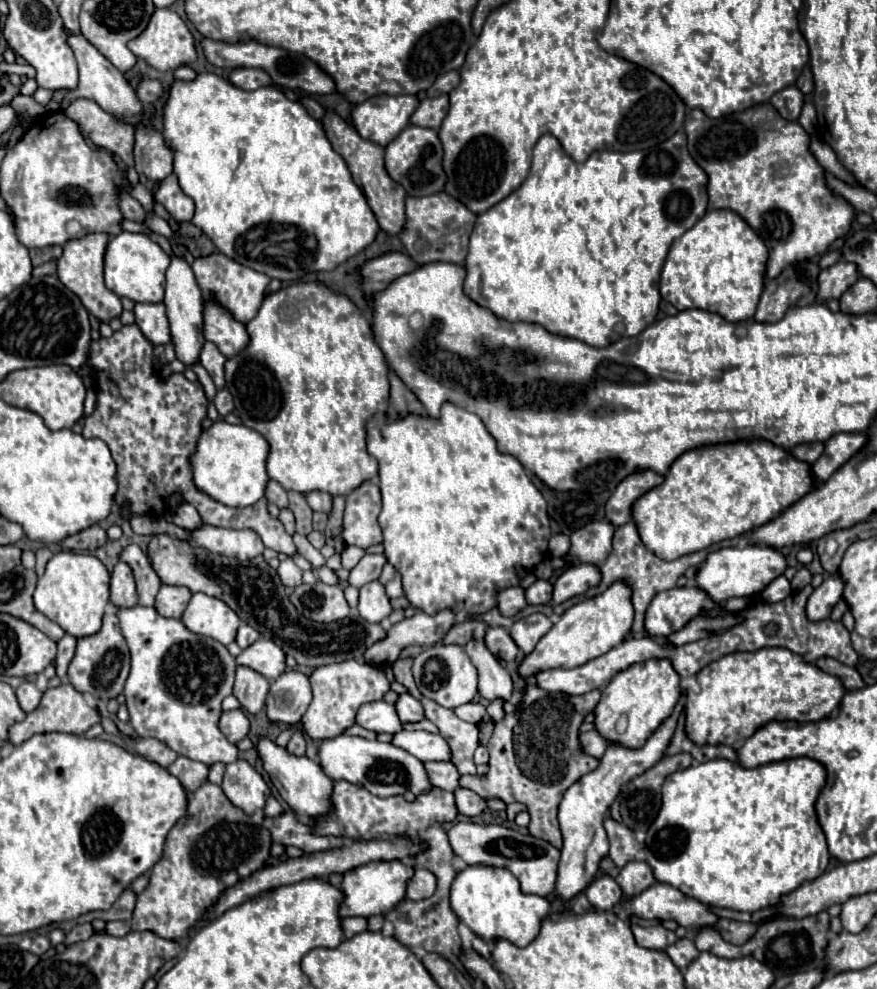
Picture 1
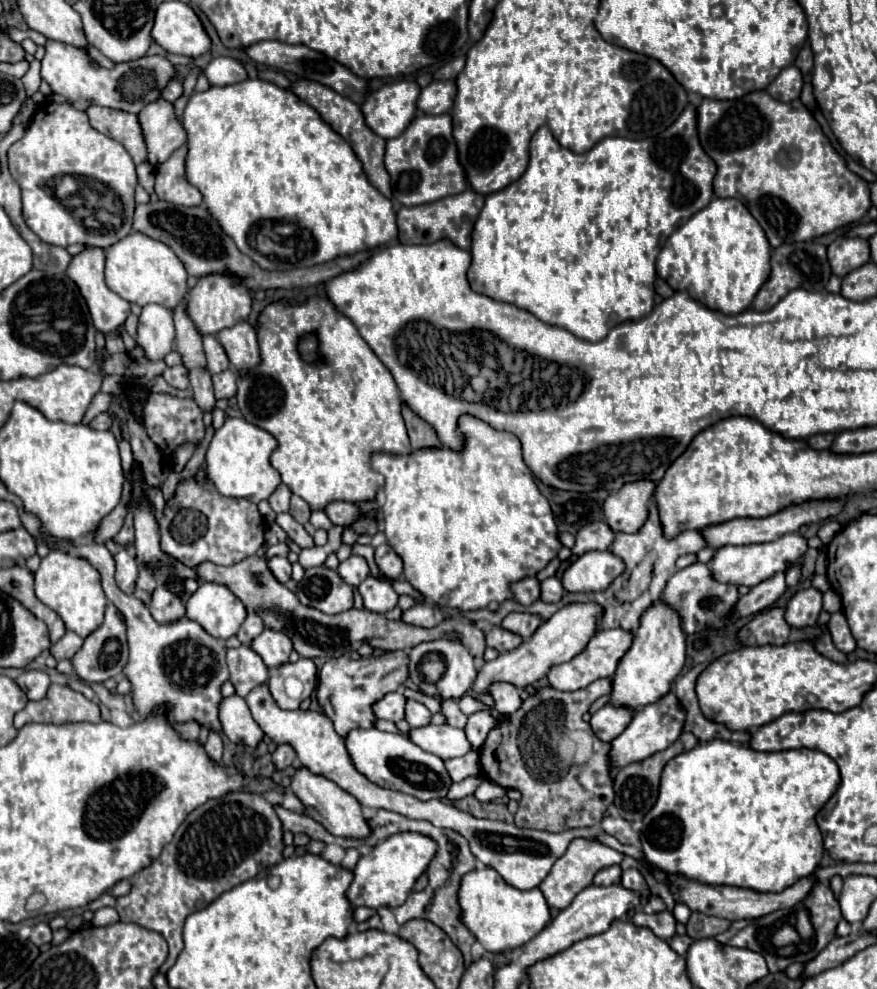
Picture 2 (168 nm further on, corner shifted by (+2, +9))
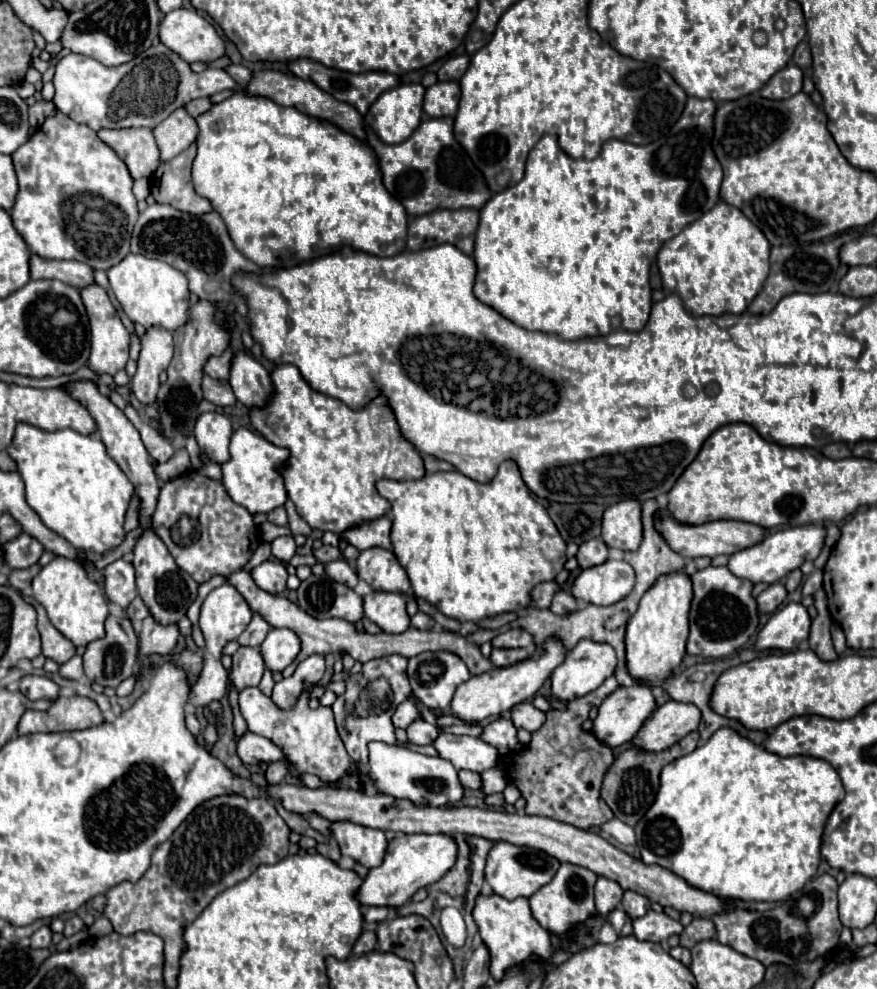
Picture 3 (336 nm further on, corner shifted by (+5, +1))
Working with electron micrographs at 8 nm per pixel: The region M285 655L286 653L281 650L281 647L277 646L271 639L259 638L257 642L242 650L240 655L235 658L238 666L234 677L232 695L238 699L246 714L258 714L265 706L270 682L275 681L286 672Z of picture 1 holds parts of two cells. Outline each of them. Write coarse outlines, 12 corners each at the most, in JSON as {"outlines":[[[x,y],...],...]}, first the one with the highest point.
{"outlines":[[[259,638],[235,658],[268,682],[286,672],[286,653]],[[238,665],[234,695],[246,714],[265,706],[270,682]]]}

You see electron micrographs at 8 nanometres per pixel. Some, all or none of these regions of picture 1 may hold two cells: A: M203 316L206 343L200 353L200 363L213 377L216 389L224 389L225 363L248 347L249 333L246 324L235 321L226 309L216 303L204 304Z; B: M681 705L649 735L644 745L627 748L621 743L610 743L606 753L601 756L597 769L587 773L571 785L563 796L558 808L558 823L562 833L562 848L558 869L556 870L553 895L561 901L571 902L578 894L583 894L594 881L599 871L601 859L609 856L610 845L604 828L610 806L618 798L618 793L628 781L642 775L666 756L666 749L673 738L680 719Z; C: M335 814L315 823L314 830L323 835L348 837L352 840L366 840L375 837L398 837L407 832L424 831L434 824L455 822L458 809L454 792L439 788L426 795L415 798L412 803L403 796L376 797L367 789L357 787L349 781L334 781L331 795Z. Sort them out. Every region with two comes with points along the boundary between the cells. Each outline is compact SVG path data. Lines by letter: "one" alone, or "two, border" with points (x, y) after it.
A: two, border (206, 341), (212, 342), (227, 358)
B: one
C: one

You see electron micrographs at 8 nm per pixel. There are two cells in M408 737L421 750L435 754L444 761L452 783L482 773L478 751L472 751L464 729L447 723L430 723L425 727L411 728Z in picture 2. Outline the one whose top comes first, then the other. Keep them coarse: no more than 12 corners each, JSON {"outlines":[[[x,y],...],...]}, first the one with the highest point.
{"outlines":[[[411,728],[408,737],[443,761],[472,751],[464,729]],[[478,751],[449,758],[444,765],[452,783],[482,773]]]}

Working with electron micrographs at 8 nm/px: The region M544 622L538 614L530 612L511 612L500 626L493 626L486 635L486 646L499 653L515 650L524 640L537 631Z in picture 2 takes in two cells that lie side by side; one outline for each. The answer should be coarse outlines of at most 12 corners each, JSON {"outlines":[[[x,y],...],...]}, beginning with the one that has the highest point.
{"outlines":[[[511,612],[502,628],[524,640],[544,622],[538,614]],[[501,626],[486,635],[486,646],[499,653],[515,650],[523,638]]]}

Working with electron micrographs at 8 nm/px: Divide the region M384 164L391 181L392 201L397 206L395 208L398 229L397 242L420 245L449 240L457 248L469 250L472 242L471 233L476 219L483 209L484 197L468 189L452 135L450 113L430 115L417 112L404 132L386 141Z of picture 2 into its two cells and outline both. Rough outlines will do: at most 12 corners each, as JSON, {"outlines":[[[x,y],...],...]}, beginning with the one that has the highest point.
{"outlines":[[[450,113],[386,141],[395,206],[468,189]],[[484,197],[397,206],[398,243],[469,250]]]}

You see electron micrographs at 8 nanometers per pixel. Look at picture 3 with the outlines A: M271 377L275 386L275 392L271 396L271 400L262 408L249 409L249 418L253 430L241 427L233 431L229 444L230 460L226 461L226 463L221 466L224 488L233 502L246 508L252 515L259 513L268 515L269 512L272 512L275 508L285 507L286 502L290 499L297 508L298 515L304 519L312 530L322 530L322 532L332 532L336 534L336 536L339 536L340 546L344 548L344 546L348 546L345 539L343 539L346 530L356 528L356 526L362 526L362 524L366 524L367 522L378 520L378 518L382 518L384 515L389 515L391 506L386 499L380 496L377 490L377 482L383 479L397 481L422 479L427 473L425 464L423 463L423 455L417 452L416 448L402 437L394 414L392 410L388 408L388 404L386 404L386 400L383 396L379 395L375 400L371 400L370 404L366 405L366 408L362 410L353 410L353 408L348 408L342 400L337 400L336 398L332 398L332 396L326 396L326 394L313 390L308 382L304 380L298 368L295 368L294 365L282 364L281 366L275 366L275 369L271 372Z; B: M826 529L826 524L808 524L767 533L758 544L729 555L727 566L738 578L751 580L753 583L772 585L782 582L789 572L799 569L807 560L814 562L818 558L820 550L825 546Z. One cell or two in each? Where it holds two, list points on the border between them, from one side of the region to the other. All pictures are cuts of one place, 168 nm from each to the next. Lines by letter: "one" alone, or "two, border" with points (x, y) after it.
A: two, border (253, 430), (272, 443), (285, 447), (289, 452), (289, 457), (278, 469), (289, 498)
B: one

